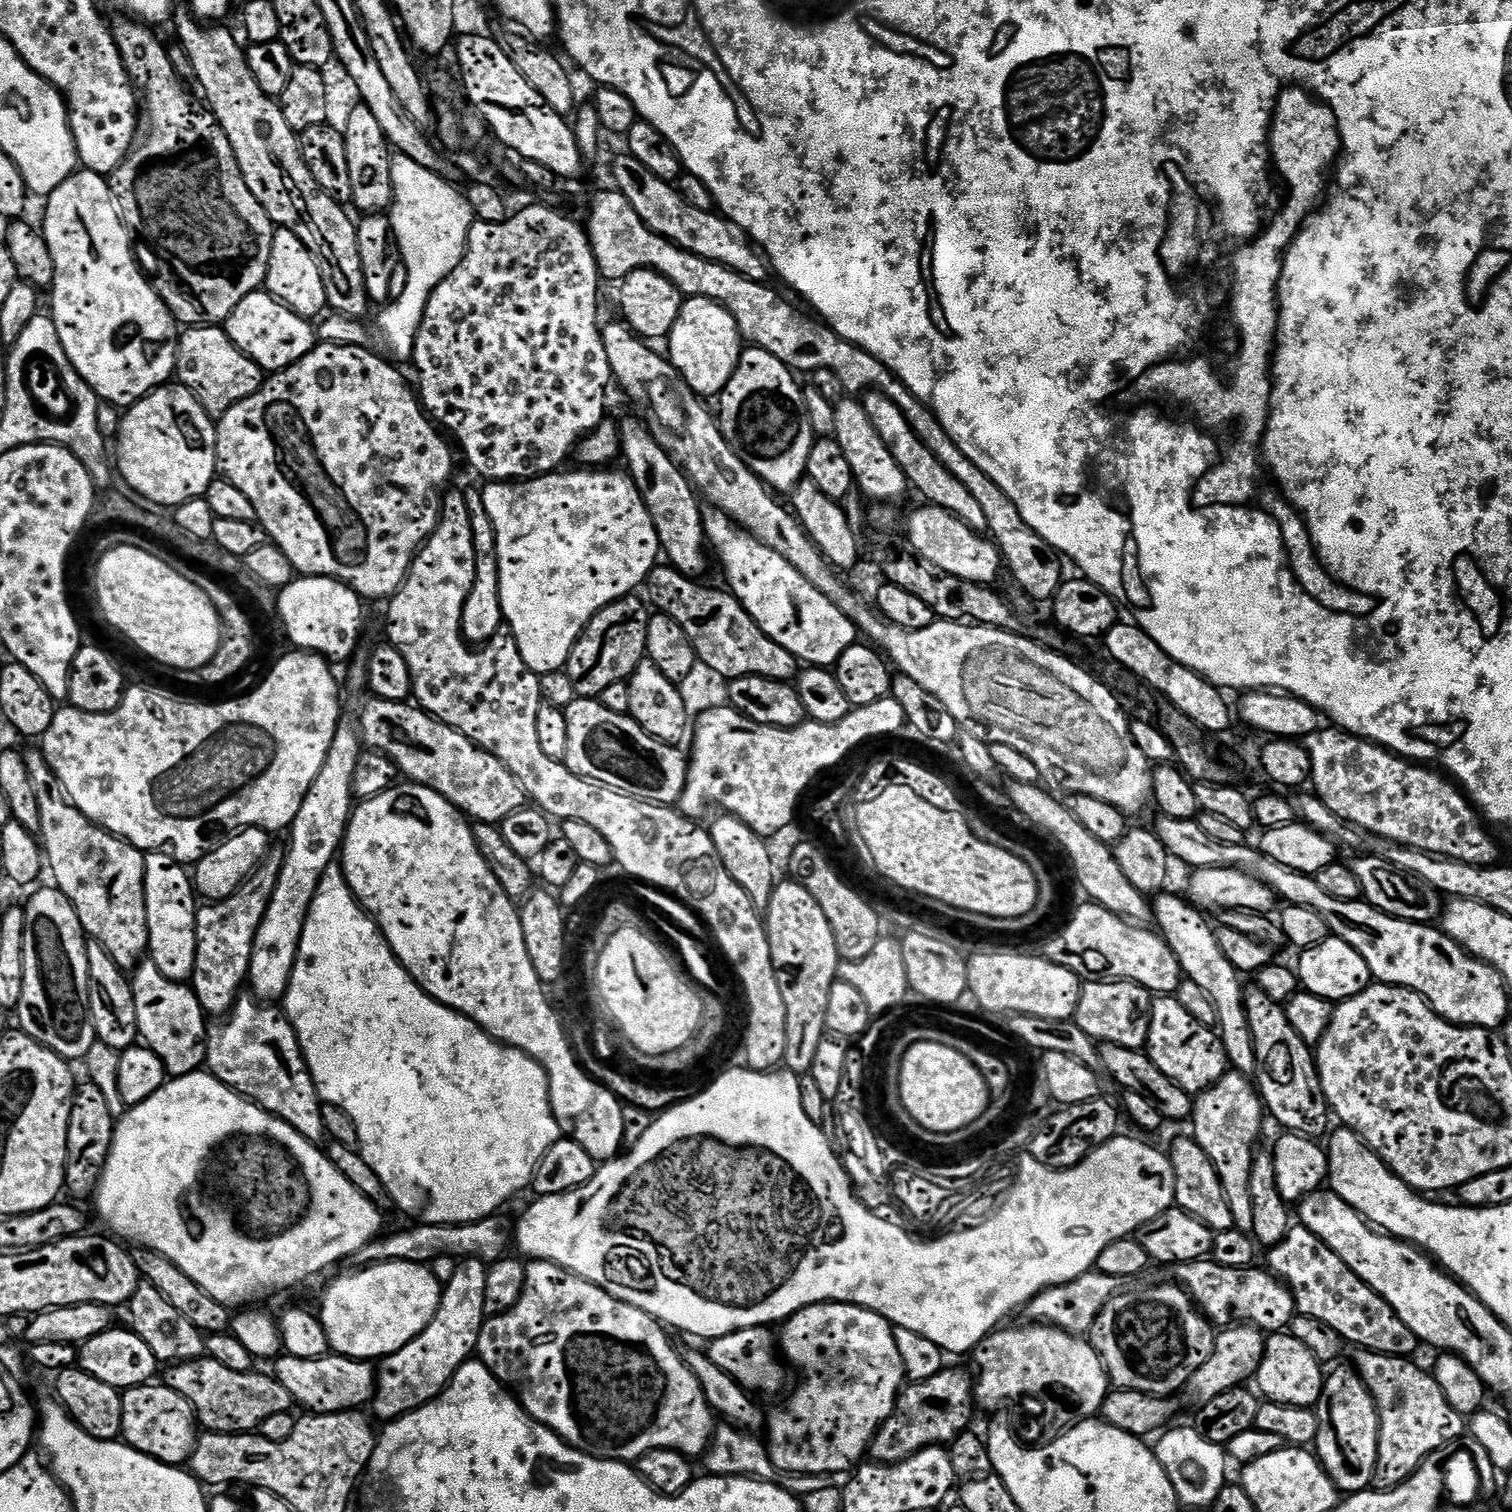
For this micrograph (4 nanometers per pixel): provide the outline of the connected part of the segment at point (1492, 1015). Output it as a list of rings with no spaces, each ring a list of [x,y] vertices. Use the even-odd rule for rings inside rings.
[[[1163,814],[1157,815],[1157,817],[1156,824],[1154,824],[1155,834],[1162,841],[1173,861],[1181,860],[1182,863],[1189,864],[1189,869],[1192,870],[1197,868],[1241,868],[1242,871],[1257,876],[1266,886],[1270,886],[1284,904],[1306,906],[1318,914],[1322,914],[1322,918],[1326,918],[1328,923],[1329,933],[1337,936],[1339,940],[1350,942],[1350,946],[1354,946],[1354,950],[1358,950],[1358,954],[1362,954],[1362,958],[1366,958],[1366,966],[1370,966],[1373,981],[1414,990],[1428,1001],[1430,1007],[1439,1016],[1446,1018],[1452,1024],[1496,1030],[1505,1023],[1504,1015],[1508,1012],[1510,988],[1505,984],[1502,973],[1487,960],[1479,960],[1477,956],[1470,955],[1459,942],[1451,940],[1439,927],[1433,926],[1431,923],[1415,924],[1412,920],[1399,920],[1378,910],[1373,904],[1367,903],[1363,899],[1332,898],[1326,890],[1322,890],[1315,875],[1307,876],[1298,870],[1290,870],[1290,866],[1282,866],[1278,862],[1274,862],[1274,858],[1270,858],[1266,853],[1260,851],[1259,847],[1252,845],[1251,848],[1251,843],[1218,842],[1218,838],[1210,838],[1210,834],[1206,834],[1206,830],[1202,830],[1199,819],[1179,820]]]

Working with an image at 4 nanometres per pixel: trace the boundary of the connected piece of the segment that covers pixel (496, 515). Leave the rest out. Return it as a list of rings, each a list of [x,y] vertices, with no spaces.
[[[557,470],[549,472],[547,476],[535,476],[532,480],[518,480],[515,482],[488,482],[483,485],[482,495],[486,514],[490,514],[490,522],[494,526],[496,535],[496,557],[500,571],[500,601],[504,611],[504,624],[507,631],[518,642],[518,650],[522,654],[522,662],[530,666],[537,676],[542,677],[551,672],[561,671],[567,665],[572,648],[576,640],[584,633],[586,627],[607,604],[613,604],[623,596],[633,595],[636,587],[647,581],[648,575],[656,567],[662,556],[658,530],[654,530],[654,522],[650,518],[650,510],[646,510],[644,499],[636,489],[631,475],[612,470],[580,470],[584,472],[564,472]]]

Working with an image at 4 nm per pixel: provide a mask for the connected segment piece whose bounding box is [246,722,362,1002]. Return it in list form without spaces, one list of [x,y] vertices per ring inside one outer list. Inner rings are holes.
[[[347,722],[337,724],[326,762],[322,770],[318,770],[318,778],[314,778],[314,786],[310,786],[302,802],[302,810],[298,810],[298,818],[294,818],[292,823],[292,841],[286,844],[278,886],[274,886],[270,906],[266,906],[266,914],[262,914],[262,926],[258,926],[258,934],[254,934],[254,950],[250,954],[246,984],[257,1000],[280,1002],[288,992],[310,902],[314,900],[318,882],[322,882],[322,874],[337,859],[344,843],[348,819],[354,807],[354,766],[358,766],[361,751],[362,741],[357,725]]]

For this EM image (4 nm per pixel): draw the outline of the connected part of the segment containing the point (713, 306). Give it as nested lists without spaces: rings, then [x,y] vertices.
[[[689,296],[685,299],[682,310],[678,314],[678,322],[674,322],[672,333],[666,338],[667,344],[667,359],[671,360],[672,364],[680,371],[682,379],[701,398],[709,398],[708,396],[712,396],[712,398],[719,397],[720,391],[726,386],[726,382],[730,382],[730,378],[740,361],[742,351],[742,337],[735,318],[730,314],[730,310],[726,310],[722,305],[710,298],[702,298],[701,296]]]

